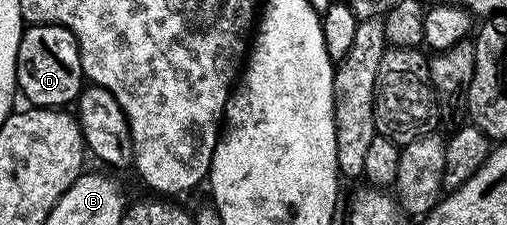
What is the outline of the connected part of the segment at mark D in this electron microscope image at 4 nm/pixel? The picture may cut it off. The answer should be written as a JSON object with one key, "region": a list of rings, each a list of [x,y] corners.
{"region":[[[34,23],[24,28],[16,58],[16,86],[32,107],[64,109],[75,104],[86,86],[80,43],[76,34],[57,23]]]}

